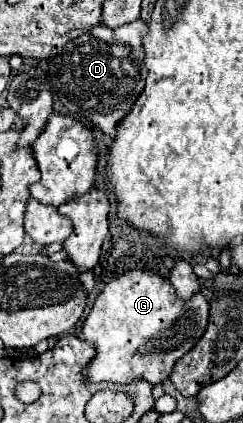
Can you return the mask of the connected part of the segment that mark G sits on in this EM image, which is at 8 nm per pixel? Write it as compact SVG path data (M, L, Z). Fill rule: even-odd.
M128 271L112 279L96 297L82 325L80 337L96 345L96 355L90 361L90 367L82 371L84 381L132 383L142 377L150 385L162 383L170 375L174 363L204 335L208 309L210 303L202 293L196 293L190 301L180 301L170 281L150 271ZM164 329L170 329L170 335L164 335Z

